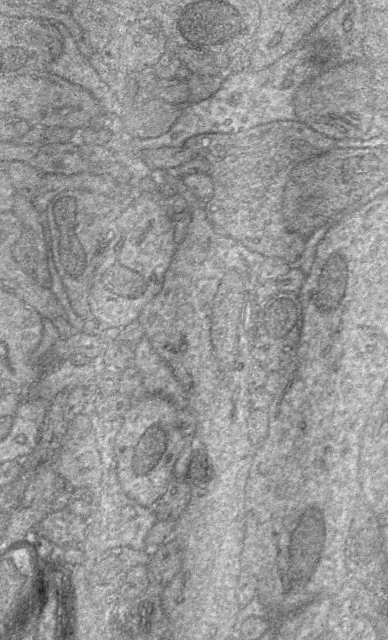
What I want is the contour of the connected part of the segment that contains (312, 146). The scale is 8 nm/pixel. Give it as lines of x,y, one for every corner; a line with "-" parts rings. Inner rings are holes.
277,121
261,124
236,133
204,133
186,140
184,146
196,156
205,158
209,165
214,192
206,201
209,221
217,233
232,237
252,251
266,257
289,256
303,261
307,256
307,239
292,230
283,215
283,200
292,171
301,163
336,148
337,140
328,137
301,121

